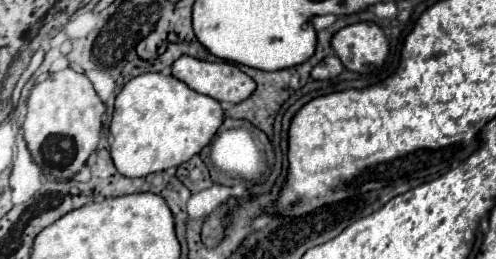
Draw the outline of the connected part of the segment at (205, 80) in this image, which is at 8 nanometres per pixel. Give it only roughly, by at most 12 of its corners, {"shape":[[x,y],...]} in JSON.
{"shape":[[182,55],[172,75],[196,93],[240,103],[256,83],[234,63]]}

